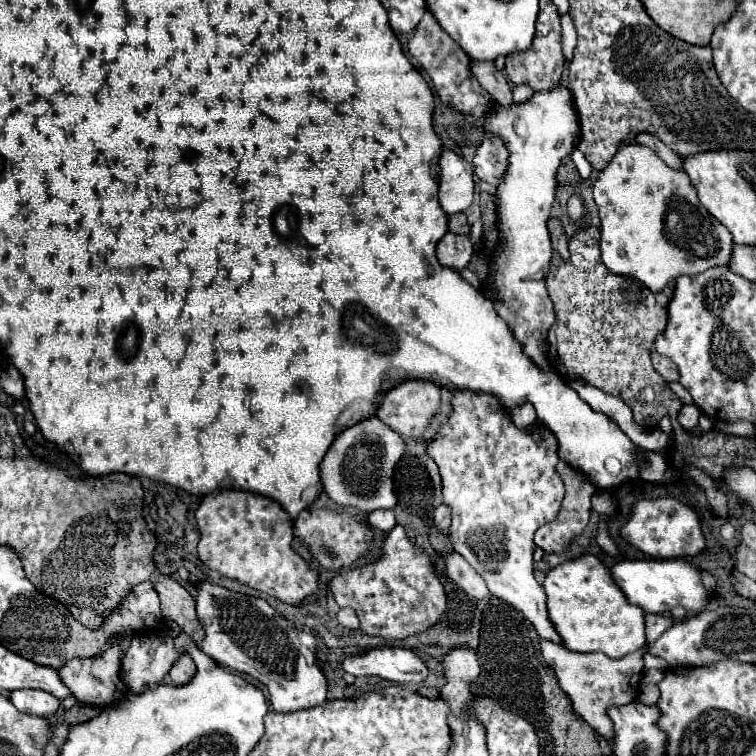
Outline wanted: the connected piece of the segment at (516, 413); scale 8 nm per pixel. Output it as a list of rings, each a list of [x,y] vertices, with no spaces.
[[[524,403],[522,407],[512,409],[512,421],[514,421],[516,427],[522,427],[522,429],[526,429],[526,431],[530,433],[530,431],[532,431],[532,425],[534,425],[534,421],[536,421],[534,407],[530,407],[530,405]]]

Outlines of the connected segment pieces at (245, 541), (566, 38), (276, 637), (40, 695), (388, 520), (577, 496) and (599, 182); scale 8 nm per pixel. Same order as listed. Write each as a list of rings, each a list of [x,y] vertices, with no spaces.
[[[220,489],[206,495],[194,515],[200,531],[198,557],[208,569],[290,605],[318,589],[318,573],[290,549],[292,519],[274,499]]]
[[[566,13],[562,15],[562,49],[566,59],[572,59],[574,47],[576,47],[576,27],[570,13]]]
[[[200,583],[196,595],[198,619],[206,629],[202,651],[216,663],[236,673],[250,675],[264,683],[276,713],[294,713],[324,705],[326,677],[316,665],[318,639],[296,627],[278,627],[268,623],[268,603],[264,599],[240,595],[214,583]]]
[[[22,689],[22,691],[12,691],[10,701],[14,703],[14,707],[22,713],[30,713],[30,715],[38,715],[38,717],[46,717],[46,715],[54,715],[60,707],[60,701],[44,691],[36,691],[36,689]]]
[[[376,509],[374,513],[368,515],[368,523],[374,529],[382,529],[382,531],[390,531],[396,525],[394,519],[394,511],[384,511],[384,509]]]
[[[560,461],[560,463],[556,465],[556,471],[558,471],[558,475],[560,475],[562,481],[564,481],[566,495],[564,495],[562,507],[560,507],[556,519],[554,519],[552,523],[540,527],[540,529],[536,531],[536,537],[534,537],[534,543],[536,543],[542,551],[546,551],[546,553],[560,553],[560,551],[564,551],[564,549],[570,545],[570,541],[572,541],[576,535],[580,535],[580,533],[584,531],[584,527],[588,525],[588,519],[590,519],[590,499],[592,499],[592,495],[596,493],[596,487],[594,487],[580,471],[576,471],[574,467],[568,467],[568,463]]]
[[[638,143],[620,145],[608,167],[598,173],[594,183],[594,201],[600,211],[600,253],[604,265],[612,273],[640,279],[654,293],[662,291],[670,279],[696,275],[730,261],[734,243],[730,231],[702,207],[688,175],[668,167],[650,147]]]

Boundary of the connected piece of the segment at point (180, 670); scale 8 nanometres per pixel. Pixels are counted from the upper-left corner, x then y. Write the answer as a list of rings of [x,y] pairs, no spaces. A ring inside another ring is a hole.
[[[182,655],[182,657],[172,665],[172,669],[170,669],[170,683],[176,685],[176,687],[186,685],[186,683],[192,681],[194,673],[196,673],[194,661],[192,661],[188,655]]]

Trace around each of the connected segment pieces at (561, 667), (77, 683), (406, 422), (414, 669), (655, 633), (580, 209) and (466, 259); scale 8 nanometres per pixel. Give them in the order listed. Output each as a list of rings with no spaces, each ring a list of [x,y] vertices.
[[[540,641],[544,661],[554,669],[562,691],[570,697],[574,711],[602,737],[612,739],[612,723],[606,715],[610,705],[626,705],[638,697],[638,683],[642,675],[642,655],[646,649],[630,653],[622,659],[610,659],[602,653],[574,653],[566,647],[554,645],[550,641]]]
[[[112,643],[108,647],[108,651],[102,653],[100,657],[72,659],[58,673],[60,673],[62,681],[70,687],[70,691],[74,691],[74,695],[80,703],[88,703],[94,707],[108,707],[126,695],[126,685],[120,679],[120,647],[116,643]]]
[[[412,379],[412,381],[400,383],[398,387],[390,389],[384,395],[382,405],[378,409],[378,417],[384,423],[388,423],[394,431],[398,431],[406,437],[420,439],[422,433],[428,429],[428,425],[430,425],[430,421],[438,409],[440,409],[440,387],[436,383],[430,383],[424,379]]]
[[[380,647],[364,655],[350,657],[342,663],[350,675],[378,675],[396,683],[424,683],[428,677],[426,663],[412,651],[402,647]]]
[[[646,615],[646,641],[656,641],[670,625],[672,619],[668,615]]]
[[[570,197],[570,203],[568,203],[568,215],[570,215],[570,219],[580,219],[582,215],[584,215],[586,211],[584,211],[584,205],[582,205],[582,201],[580,201],[580,197]]]
[[[446,233],[436,247],[436,255],[438,255],[440,265],[452,267],[452,269],[464,269],[468,267],[474,255],[474,245],[468,235]]]

